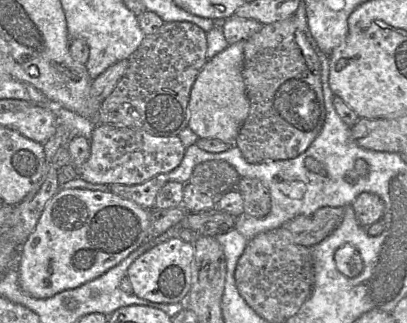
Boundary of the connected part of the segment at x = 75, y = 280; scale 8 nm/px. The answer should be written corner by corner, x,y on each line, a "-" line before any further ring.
81,188
58,190
17,257
24,293
46,299
91,281
149,240
150,210
110,191

